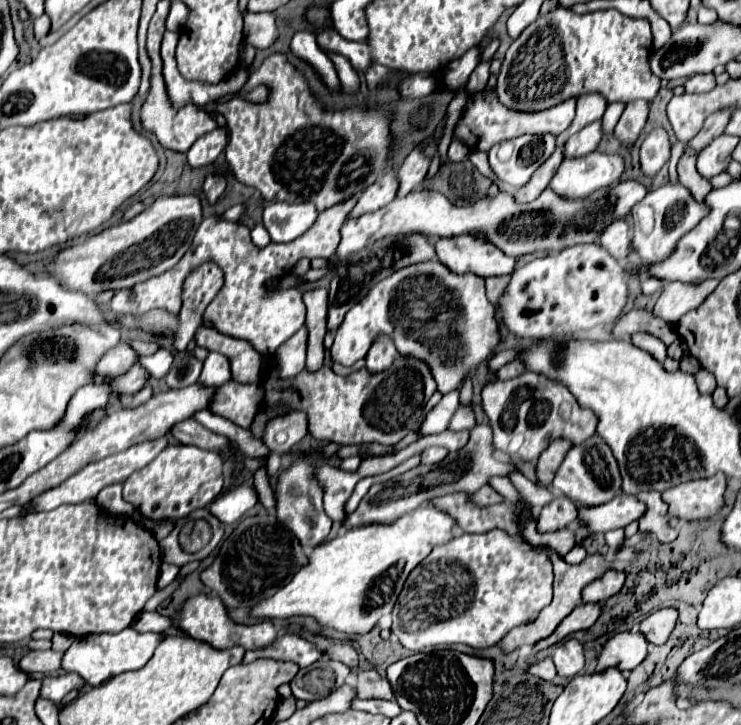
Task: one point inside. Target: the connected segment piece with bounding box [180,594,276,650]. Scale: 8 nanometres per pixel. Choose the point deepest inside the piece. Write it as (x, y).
(204, 617)

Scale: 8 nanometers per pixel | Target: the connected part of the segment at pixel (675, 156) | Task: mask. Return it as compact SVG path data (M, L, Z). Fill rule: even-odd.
M676 143L671 148L671 157L669 160L668 173L669 173L669 180L673 183L675 183L678 180L678 174L676 168L683 151L684 151L684 144L682 143Z

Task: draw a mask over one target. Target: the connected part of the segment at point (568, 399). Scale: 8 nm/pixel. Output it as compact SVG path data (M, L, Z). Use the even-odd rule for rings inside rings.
M524 372L512 380L496 380L486 384L482 390L482 402L494 432L494 448L506 452L512 460L536 460L554 438L572 438L572 442L584 442L596 432L598 424L596 414L592 410L580 410L576 398L566 390L566 386L560 382L550 382L546 376L534 372Z

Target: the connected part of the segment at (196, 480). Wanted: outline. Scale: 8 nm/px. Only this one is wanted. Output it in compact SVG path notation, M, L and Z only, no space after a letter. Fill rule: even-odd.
M172 442L158 454L150 466L134 472L124 486L124 500L132 502L136 510L140 510L146 518L170 518L178 520L190 514L196 508L206 508L222 490L222 458L216 452L198 450L196 446L186 446L180 442ZM168 514L168 516L156 516Z

